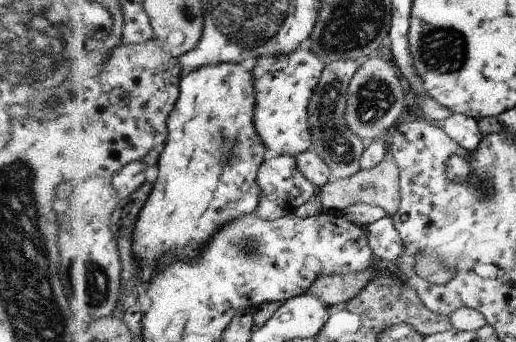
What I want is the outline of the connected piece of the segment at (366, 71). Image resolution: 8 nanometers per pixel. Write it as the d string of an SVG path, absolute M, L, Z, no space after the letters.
M377 55L362 61L347 90L346 125L354 135L374 141L386 137L389 130L394 127L394 123L404 111L405 89L398 78L399 74L392 61L382 60Z

